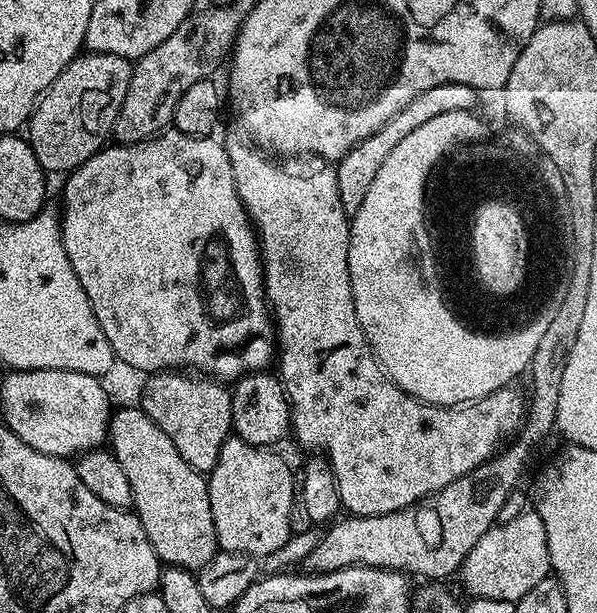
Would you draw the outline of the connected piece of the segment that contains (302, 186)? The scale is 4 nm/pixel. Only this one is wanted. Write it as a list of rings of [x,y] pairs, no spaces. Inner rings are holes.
[[[246,137],[243,138],[226,139],[225,145],[229,160],[233,164],[233,180],[237,194],[241,204],[247,209],[247,215],[251,217],[251,224],[259,240],[259,253],[263,260],[263,292],[267,296],[267,304],[277,331],[277,366],[279,362],[277,377],[283,383],[283,391],[287,393],[287,402],[291,405],[291,434],[305,449],[311,450],[307,452],[318,452],[331,465],[333,476],[337,480],[342,509],[351,516],[381,516],[389,512],[397,512],[401,508],[420,502],[425,496],[445,488],[445,484],[453,484],[453,480],[484,465],[518,431],[525,417],[524,391],[522,394],[521,391],[515,390],[514,385],[502,386],[497,392],[462,406],[430,406],[428,402],[420,402],[412,394],[406,394],[384,372],[378,360],[375,359],[365,332],[357,320],[357,308],[353,304],[353,288],[349,280],[351,218],[341,204],[335,166],[326,158],[314,156],[283,156],[280,158],[269,156],[268,151],[260,150],[254,142]]]

